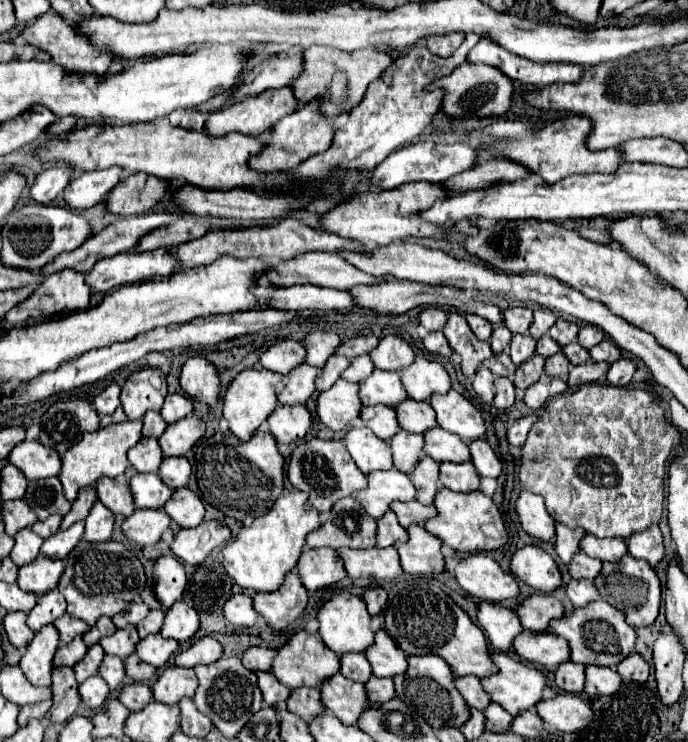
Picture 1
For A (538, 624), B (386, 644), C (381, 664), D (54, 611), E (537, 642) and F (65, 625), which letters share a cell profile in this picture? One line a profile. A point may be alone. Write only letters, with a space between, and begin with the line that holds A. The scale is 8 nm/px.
A
B C
D
E
F

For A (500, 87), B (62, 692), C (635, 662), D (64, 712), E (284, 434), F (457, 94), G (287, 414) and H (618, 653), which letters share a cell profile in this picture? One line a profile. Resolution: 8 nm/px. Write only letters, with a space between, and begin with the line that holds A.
A F
B D
C
E G
H

